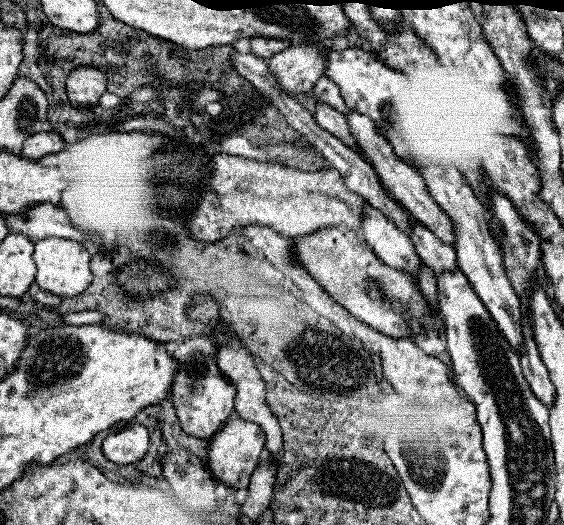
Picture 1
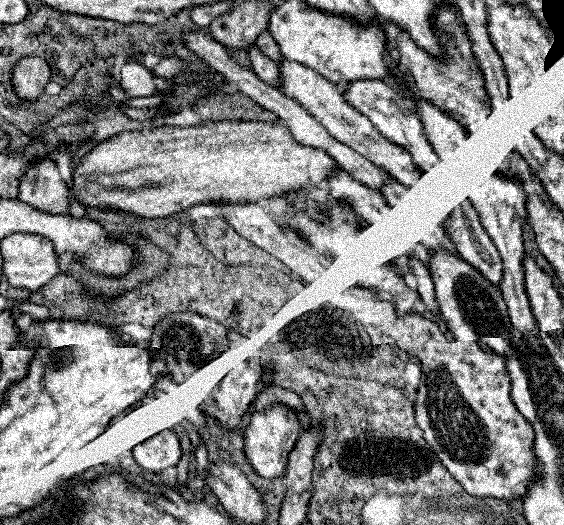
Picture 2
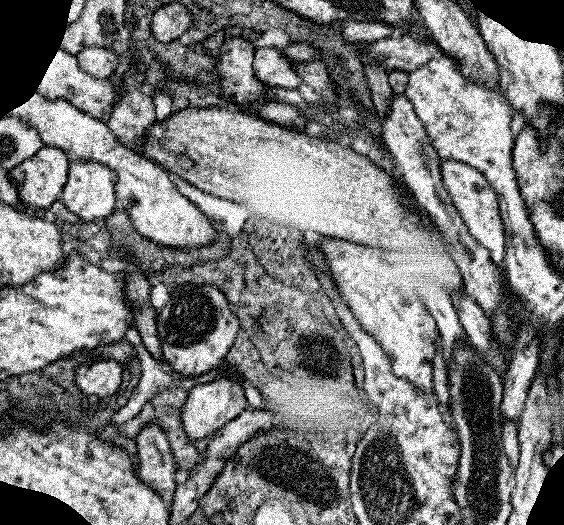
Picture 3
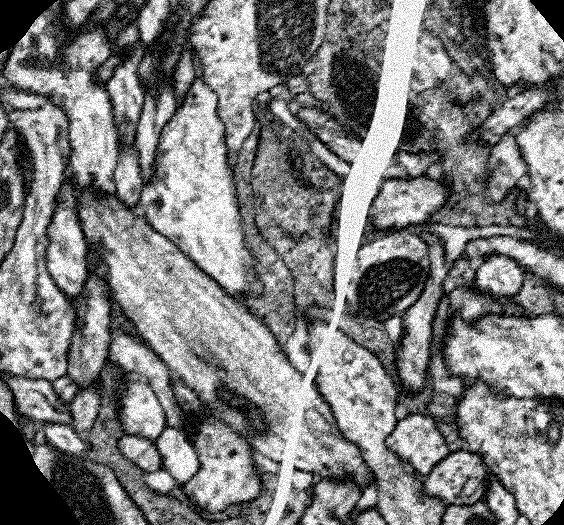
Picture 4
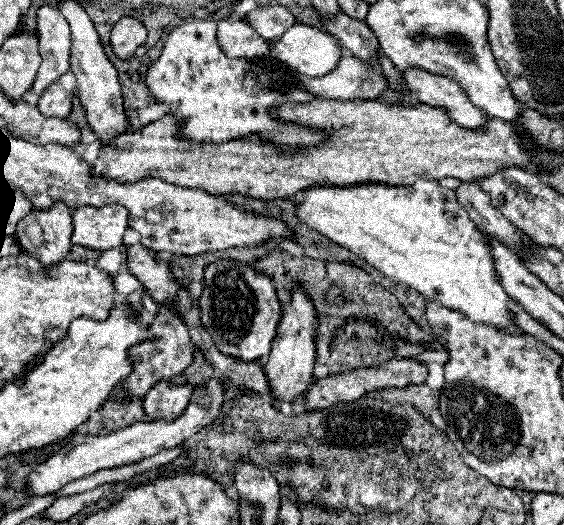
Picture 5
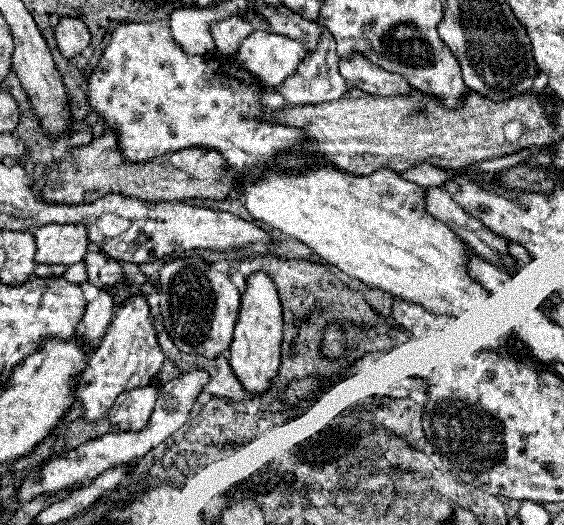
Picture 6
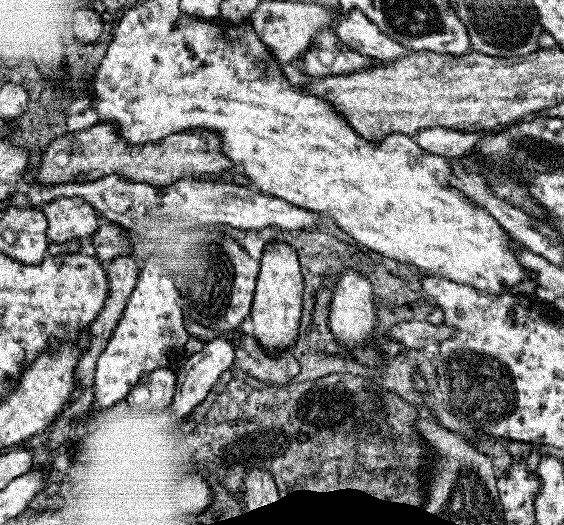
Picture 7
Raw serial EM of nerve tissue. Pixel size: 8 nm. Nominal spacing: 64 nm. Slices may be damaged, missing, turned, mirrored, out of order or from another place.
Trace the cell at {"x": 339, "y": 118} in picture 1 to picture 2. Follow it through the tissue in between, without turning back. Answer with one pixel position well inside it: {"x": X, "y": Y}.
{"x": 267, "y": 70}

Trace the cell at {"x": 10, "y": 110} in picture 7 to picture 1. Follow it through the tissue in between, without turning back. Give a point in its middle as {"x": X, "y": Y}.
{"x": 44, "y": 143}

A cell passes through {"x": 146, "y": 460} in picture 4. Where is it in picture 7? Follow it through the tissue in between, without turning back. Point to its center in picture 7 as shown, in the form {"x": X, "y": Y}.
{"x": 238, "y": 8}

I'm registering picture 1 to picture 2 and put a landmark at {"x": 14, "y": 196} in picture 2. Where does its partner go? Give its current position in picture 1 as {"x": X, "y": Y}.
{"x": 56, "y": 199}

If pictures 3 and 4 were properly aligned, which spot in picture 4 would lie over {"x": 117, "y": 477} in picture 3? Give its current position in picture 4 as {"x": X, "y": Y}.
{"x": 541, "y": 182}

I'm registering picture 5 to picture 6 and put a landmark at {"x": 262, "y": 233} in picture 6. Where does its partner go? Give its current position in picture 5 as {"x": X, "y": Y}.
{"x": 305, "y": 234}

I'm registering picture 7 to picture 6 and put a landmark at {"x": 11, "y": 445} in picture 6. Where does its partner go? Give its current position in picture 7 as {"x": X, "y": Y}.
{"x": 33, "y": 426}

